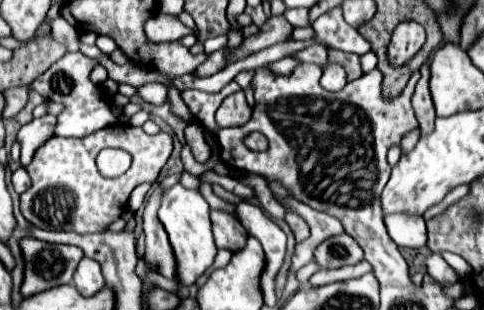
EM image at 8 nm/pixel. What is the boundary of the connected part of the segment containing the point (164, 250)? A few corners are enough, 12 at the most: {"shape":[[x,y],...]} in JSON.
{"shape":[[157,183],[143,211],[145,257],[163,277],[175,277],[175,259],[157,219]]}

